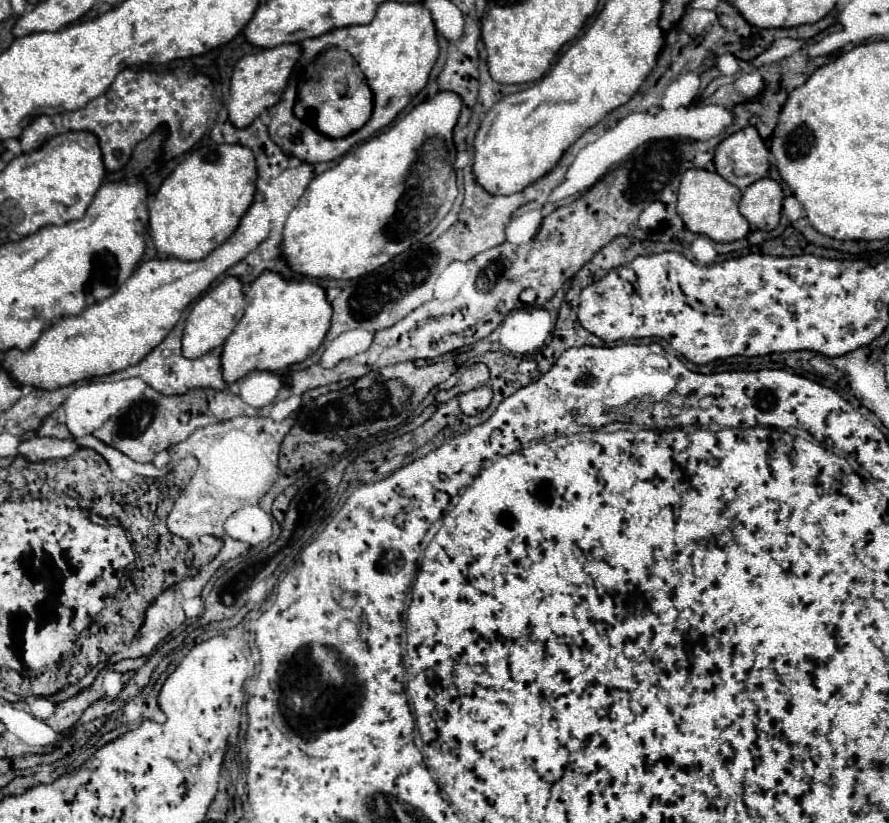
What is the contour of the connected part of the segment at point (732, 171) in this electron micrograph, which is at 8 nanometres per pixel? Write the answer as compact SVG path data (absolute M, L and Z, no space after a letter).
M747 126L715 148L715 168L727 182L743 190L767 176L769 150L757 130Z

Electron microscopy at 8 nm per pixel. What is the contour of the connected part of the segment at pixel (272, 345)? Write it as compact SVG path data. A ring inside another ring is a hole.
M267 270L251 284L245 302L245 314L227 338L221 354L227 384L237 382L251 370L279 372L303 362L321 346L331 326L333 308L327 302L325 288L317 282L297 282Z

